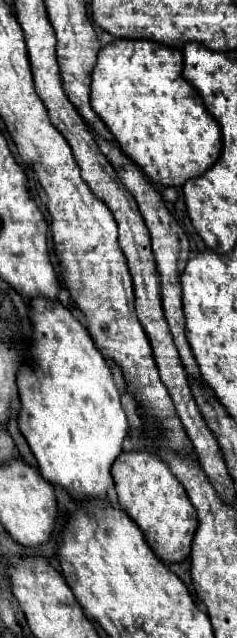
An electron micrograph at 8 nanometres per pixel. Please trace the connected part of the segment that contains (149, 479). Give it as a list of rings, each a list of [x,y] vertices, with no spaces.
[[[122,452],[112,464],[112,478],[120,508],[138,524],[148,546],[164,562],[182,562],[190,556],[190,546],[198,528],[196,510],[170,468],[154,452]]]

